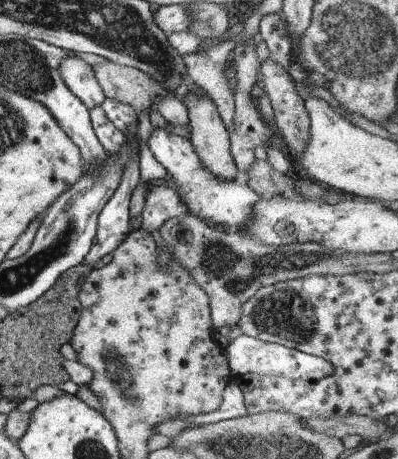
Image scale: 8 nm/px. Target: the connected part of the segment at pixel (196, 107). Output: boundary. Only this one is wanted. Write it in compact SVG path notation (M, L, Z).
M185 89L185 92L180 95L180 98L185 104L185 107L187 107L191 133L189 140L193 144L195 153L199 155L201 165L205 169L209 169L217 179L223 179L223 181L233 181L233 179L242 178L238 173L230 150L228 131L225 125L223 125L223 120L211 97L208 97L207 94L198 95Z

